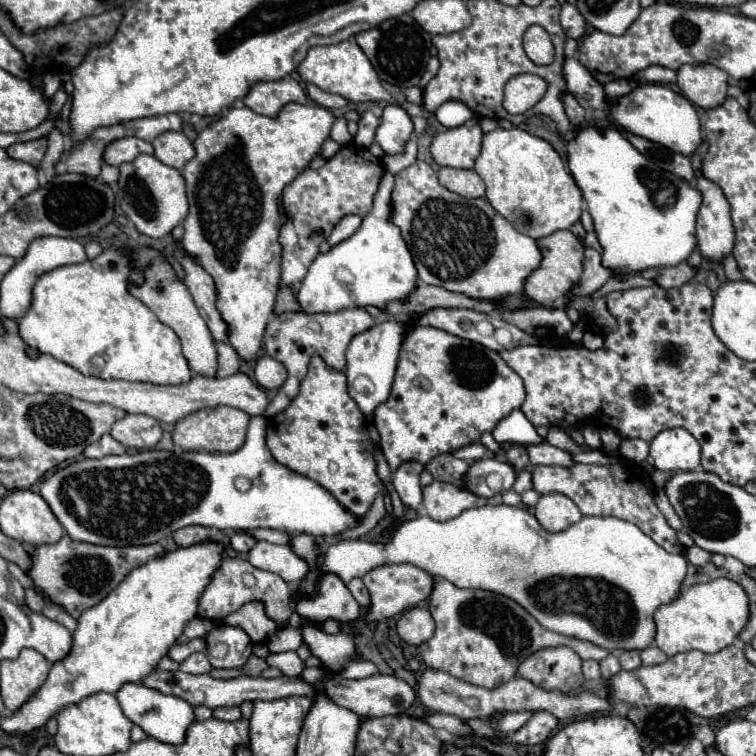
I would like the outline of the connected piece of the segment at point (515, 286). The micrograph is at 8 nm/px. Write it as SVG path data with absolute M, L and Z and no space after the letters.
M417 161L395 175L395 189L391 199L391 221L401 229L405 243L415 249L413 259L419 271L419 279L429 285L439 285L475 299L497 301L509 295L521 295L525 279L541 265L543 257L535 239L515 231L513 225L503 215L499 215L487 199L465 199L445 189L437 181L437 173L425 161Z

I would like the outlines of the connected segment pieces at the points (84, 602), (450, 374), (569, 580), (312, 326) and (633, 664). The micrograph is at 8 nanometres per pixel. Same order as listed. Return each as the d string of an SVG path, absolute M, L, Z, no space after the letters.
M63 537L59 543L53 545L39 545L31 553L33 567L29 571L29 577L35 581L35 585L49 595L55 603L63 605L75 619L87 609L97 605L107 597L109 591L113 591L125 577L131 573L131 569L147 563L149 559L155 559L163 555L163 545L141 545L141 547L99 547L91 543L77 543L71 537Z
M415 327L407 333L389 399L375 409L381 451L395 471L405 461L427 463L441 453L475 443L525 401L523 379L499 353L443 329Z
M485 505L467 509L449 521L435 521L431 517L415 517L401 523L387 543L371 543L363 539L341 539L327 547L327 561L323 571L339 575L345 583L363 577L379 565L411 563L431 575L439 575L457 587L485 589L511 597L527 609L545 629L591 641L609 653L619 649L645 649L655 639L653 613L659 605L671 603L687 575L687 557L667 553L637 525L617 517L583 517L559 533L547 533L539 521L523 507Z
M357 307L357 309L345 309L345 311L339 311L339 313L317 313L317 315L307 315L303 311L285 311L285 313L279 313L275 315L269 323L267 323L267 329L265 329L265 337L263 337L263 343L265 343L265 351L269 357L281 361L285 367L287 367L287 381L285 385L279 389L279 393L273 397L273 401L267 405L263 417L271 419L275 417L277 413L281 413L289 403L291 399L297 395L299 391L299 383L301 379L305 377L307 373L307 365L309 365L309 359L313 355L321 355L323 361L335 369L335 371L343 371L345 369L345 349L349 345L349 341L359 335L361 331L367 331L371 327L375 327L375 317L369 315L365 309Z
M623 651L619 655L619 663L625 671L633 671L637 667L641 667L641 659L639 659L639 651Z

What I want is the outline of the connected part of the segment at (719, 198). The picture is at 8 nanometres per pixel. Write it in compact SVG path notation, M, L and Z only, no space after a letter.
M701 177L697 189L703 193L703 203L697 215L697 243L705 259L723 261L735 245L735 229L731 223L729 201L723 197L723 191L713 183Z

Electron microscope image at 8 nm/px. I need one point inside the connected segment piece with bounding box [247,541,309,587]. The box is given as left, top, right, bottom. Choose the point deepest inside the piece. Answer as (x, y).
(279, 559)

